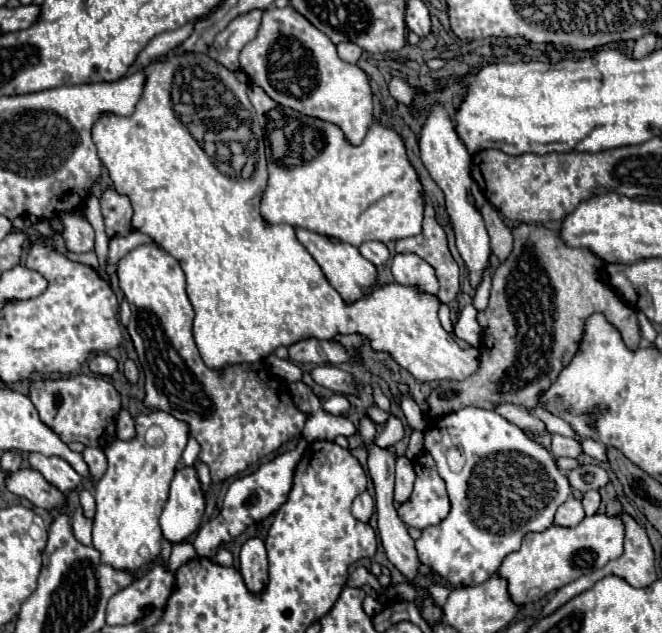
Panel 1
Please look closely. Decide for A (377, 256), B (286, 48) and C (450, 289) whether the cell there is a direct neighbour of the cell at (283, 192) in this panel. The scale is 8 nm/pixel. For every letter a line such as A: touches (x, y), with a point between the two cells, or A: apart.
A: touches (375, 240)
B: touches (312, 116)
C: touches (421, 226)

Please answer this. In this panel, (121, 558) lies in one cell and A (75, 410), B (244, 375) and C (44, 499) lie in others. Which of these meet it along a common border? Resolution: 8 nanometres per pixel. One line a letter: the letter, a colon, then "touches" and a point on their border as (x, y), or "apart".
A: touches (109, 444)
B: touches (175, 418)
C: apart

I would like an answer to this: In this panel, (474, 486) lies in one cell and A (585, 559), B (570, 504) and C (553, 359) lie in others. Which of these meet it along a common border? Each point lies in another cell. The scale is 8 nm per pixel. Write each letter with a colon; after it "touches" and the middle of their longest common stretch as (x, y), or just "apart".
A: touches (520, 544)
B: touches (559, 506)
C: touches (462, 408)

